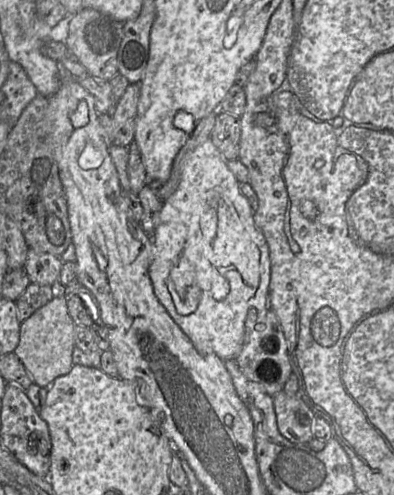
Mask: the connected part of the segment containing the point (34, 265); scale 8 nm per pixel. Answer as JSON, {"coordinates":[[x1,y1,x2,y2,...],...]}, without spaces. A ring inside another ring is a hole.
{"coordinates":[[29,249,24,269,31,283,57,287,62,265,60,257]]}

